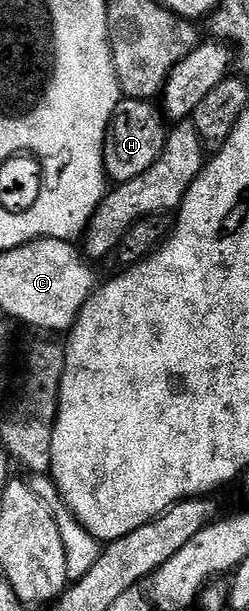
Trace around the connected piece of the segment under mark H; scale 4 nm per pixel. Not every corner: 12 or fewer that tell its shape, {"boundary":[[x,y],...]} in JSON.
{"boundary":[[125,97],[105,133],[106,178],[143,175],[161,158],[166,118]]}

